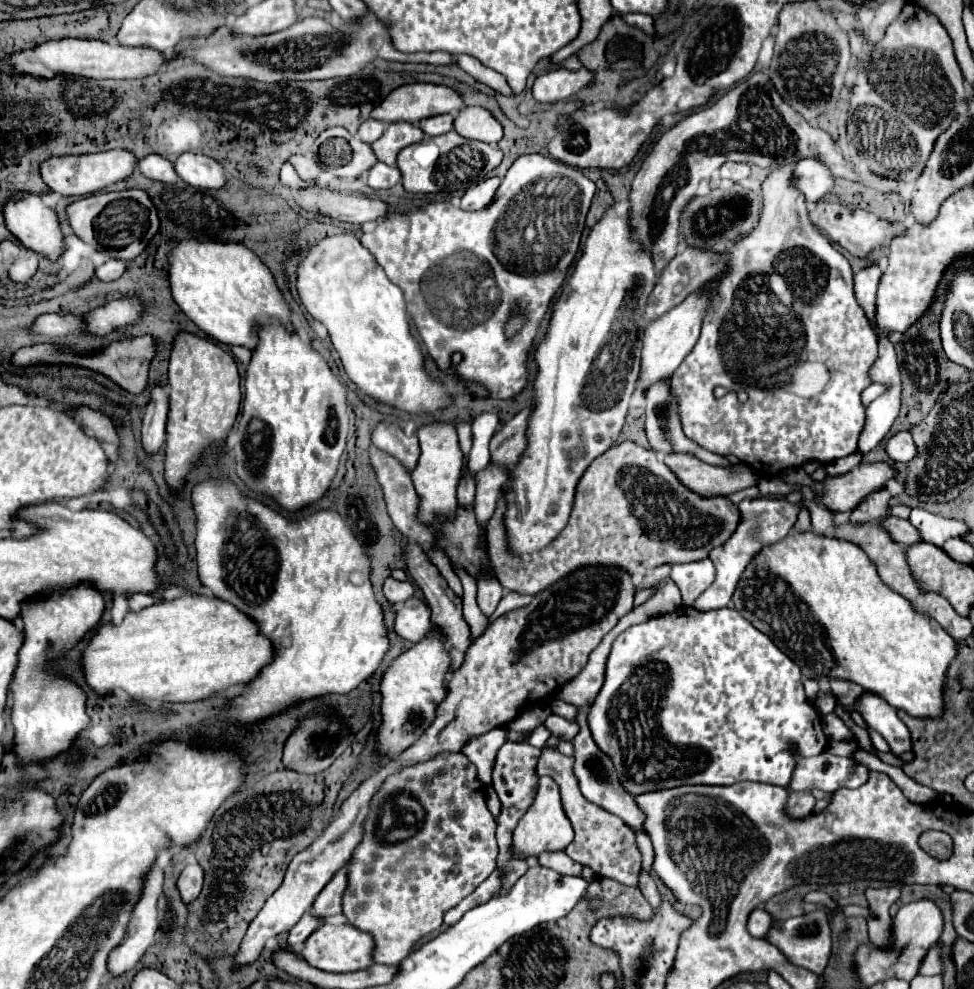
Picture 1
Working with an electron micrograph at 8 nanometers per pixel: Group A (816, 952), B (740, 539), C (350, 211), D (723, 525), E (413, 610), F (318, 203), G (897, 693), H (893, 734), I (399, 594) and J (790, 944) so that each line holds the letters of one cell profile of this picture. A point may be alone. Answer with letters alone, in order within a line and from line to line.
A J
B
C F
D
E
G
H
I

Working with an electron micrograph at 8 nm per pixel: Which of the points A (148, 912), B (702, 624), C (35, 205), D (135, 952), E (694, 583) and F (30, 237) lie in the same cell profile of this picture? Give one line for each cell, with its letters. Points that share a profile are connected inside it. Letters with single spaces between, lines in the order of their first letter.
A D
B
C F
E

